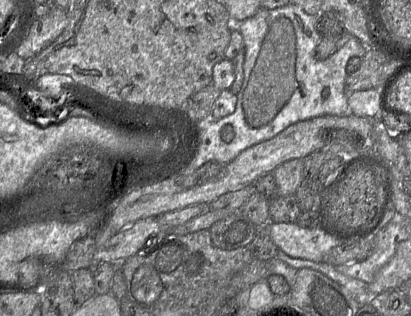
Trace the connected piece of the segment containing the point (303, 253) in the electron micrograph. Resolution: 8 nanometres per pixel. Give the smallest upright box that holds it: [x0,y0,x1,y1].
[268,222,341,262]

